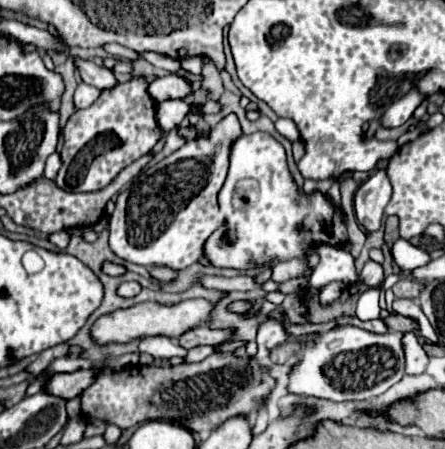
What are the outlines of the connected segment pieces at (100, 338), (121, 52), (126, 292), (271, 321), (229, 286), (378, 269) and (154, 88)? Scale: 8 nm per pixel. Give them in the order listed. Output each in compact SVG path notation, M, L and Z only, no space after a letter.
M185 300L185 302L179 302L175 306L163 306L163 304L157 304L157 302L143 302L143 304L137 304L133 308L115 310L113 314L101 316L93 324L91 334L93 334L97 344L131 342L133 338L145 338L145 336L157 336L157 334L165 334L171 340L177 340L189 328L195 328L201 322L205 322L211 308L213 308L213 304L209 300Z
M105 44L105 46L103 46L103 50L105 50L109 56L117 58L117 60L123 60L123 58L131 58L131 60L137 60L137 54L135 54L133 50L129 50L129 48L121 46L121 44Z
M123 282L119 288L117 288L117 294L121 298L133 298L141 292L141 286L137 282Z
M263 318L259 322L259 330L257 330L257 346L259 346L259 352L257 352L257 360L265 362L265 358L269 356L269 350L279 346L281 342L287 340L287 334L283 330L283 324L277 320L277 318Z
M203 276L201 278L201 286L205 288L215 288L215 290L255 290L261 288L263 284L259 284L255 280L255 276L237 276L237 278L221 278L221 276Z
M369 260L367 264L365 264L365 268L359 272L359 280L361 282L365 282L367 286L371 286L371 288L379 288L379 284L383 282L383 266L381 264L377 264L377 262L373 262L373 260Z
M171 74L165 78L157 78L149 84L149 94L155 102L163 102L163 100L175 100L175 98L185 98L193 92L191 84L179 76L179 74Z

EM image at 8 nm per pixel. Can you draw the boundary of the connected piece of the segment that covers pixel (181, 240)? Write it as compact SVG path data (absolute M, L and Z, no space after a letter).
M235 114L225 116L215 128L203 132L197 140L187 140L183 148L167 156L165 160L145 168L133 184L117 196L115 212L109 220L109 248L123 260L139 266L169 266L173 270L183 270L203 258L203 244L207 236L225 224L219 212L217 194L223 188L229 170L229 148L235 138L241 136L241 126Z

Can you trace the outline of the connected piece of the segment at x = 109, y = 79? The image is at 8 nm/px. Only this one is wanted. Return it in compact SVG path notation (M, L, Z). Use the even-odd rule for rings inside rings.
M73 58L73 64L81 76L81 80L85 84L91 84L99 90L105 90L105 88L113 88L117 84L115 76L111 70L103 68L103 66L97 66L95 62L91 60L83 60L83 58Z

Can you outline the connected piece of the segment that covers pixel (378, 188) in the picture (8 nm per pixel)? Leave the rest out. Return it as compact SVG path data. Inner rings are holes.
M377 170L367 182L363 182L355 194L355 214L359 224L367 230L379 230L383 222L383 210L391 200L391 182L385 170Z

